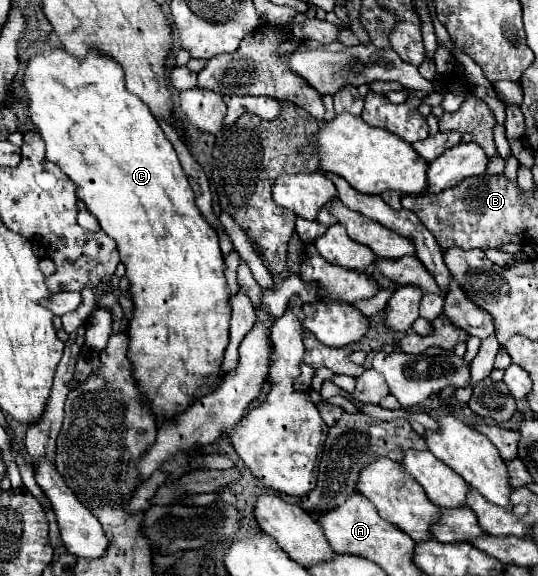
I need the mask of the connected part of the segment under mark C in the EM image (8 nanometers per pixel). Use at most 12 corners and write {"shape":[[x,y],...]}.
{"shape":[[35,56],[47,160],[115,240],[155,418],[221,372],[217,234],[111,58]]}

